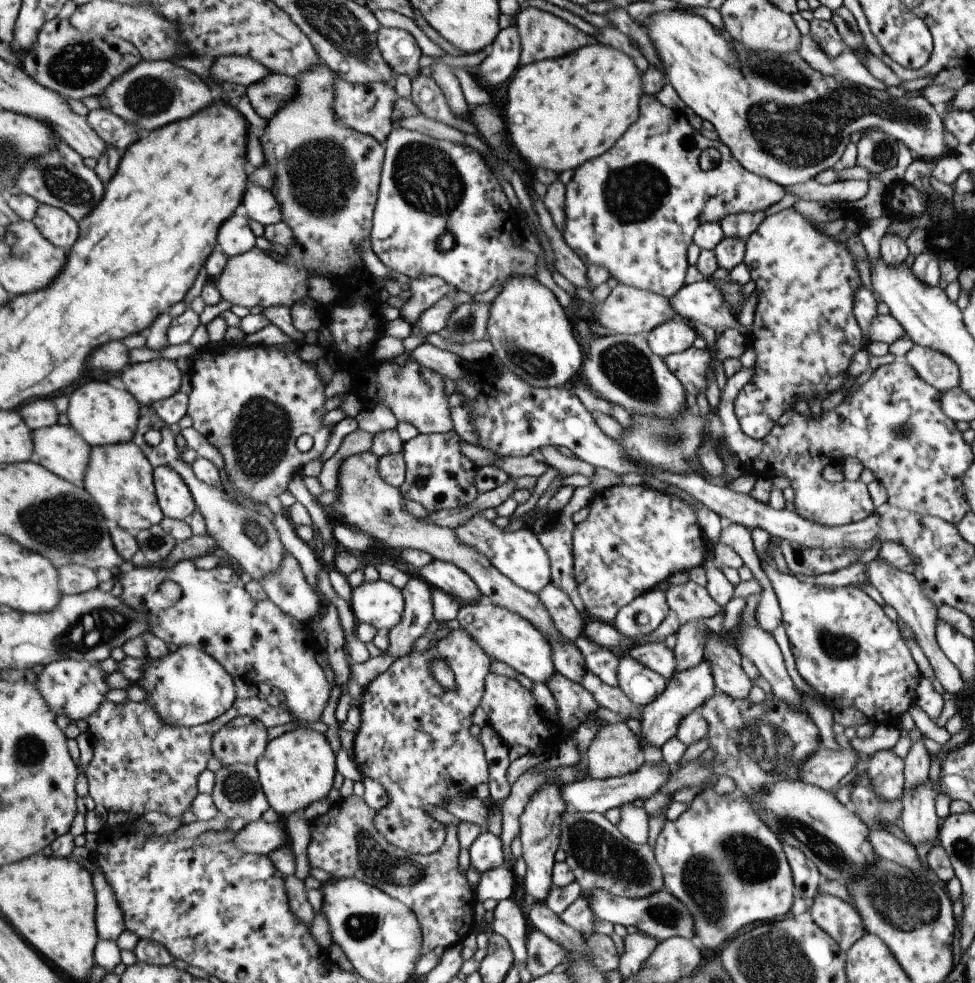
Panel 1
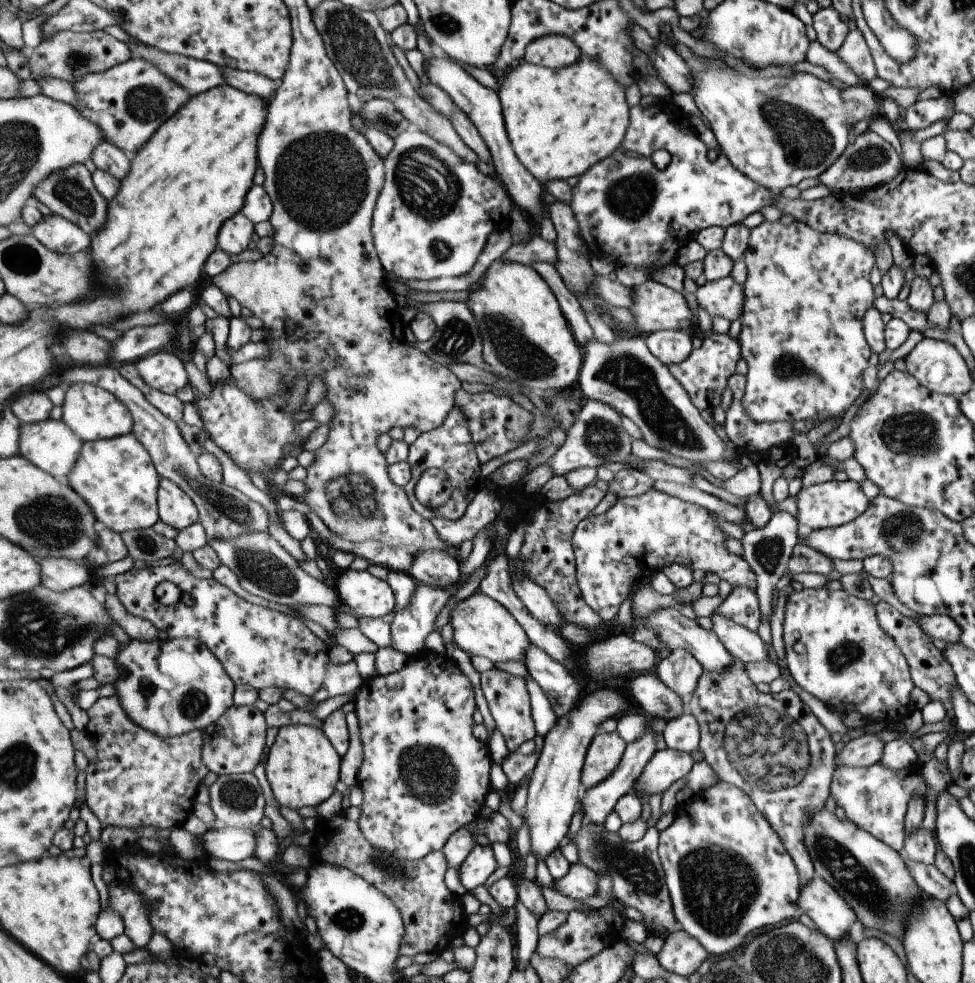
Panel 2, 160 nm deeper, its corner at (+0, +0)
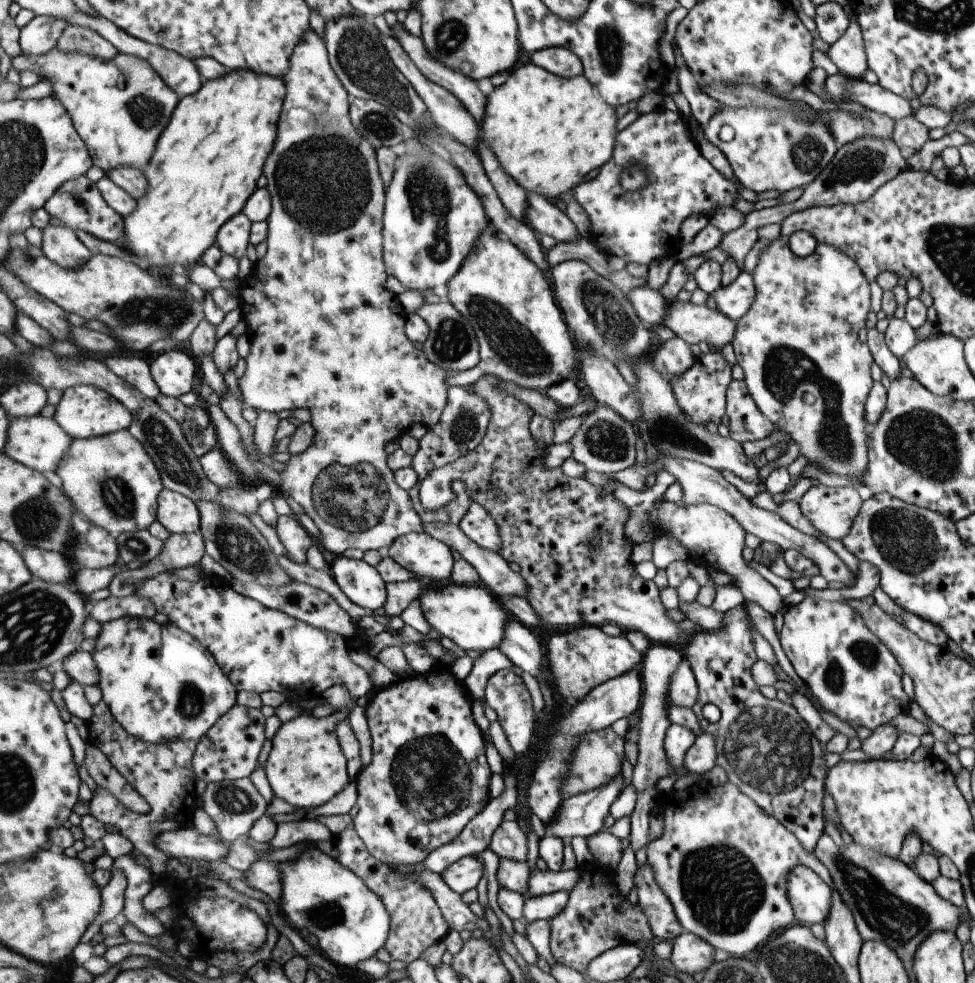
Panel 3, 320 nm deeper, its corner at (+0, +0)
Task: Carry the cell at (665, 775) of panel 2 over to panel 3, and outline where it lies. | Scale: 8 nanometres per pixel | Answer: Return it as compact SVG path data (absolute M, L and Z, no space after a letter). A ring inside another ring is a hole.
M701 731L695 735L695 740L685 753L682 766L689 773L701 774L711 770L716 760L714 736Z

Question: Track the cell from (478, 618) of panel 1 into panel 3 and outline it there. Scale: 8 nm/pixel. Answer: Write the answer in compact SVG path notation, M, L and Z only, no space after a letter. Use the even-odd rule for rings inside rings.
M451 583L444 587L425 589L419 598L425 618L432 624L436 635L451 639L465 650L481 650L483 653L500 648L506 639L506 628L512 616L499 599L485 587Z

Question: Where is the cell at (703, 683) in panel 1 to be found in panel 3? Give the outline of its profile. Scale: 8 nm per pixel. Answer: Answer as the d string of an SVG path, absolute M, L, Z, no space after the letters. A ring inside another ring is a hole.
M621 773L602 787L565 798L554 823L544 824L546 834L553 834L571 844L575 837L584 839L602 830L603 818L621 789Z

